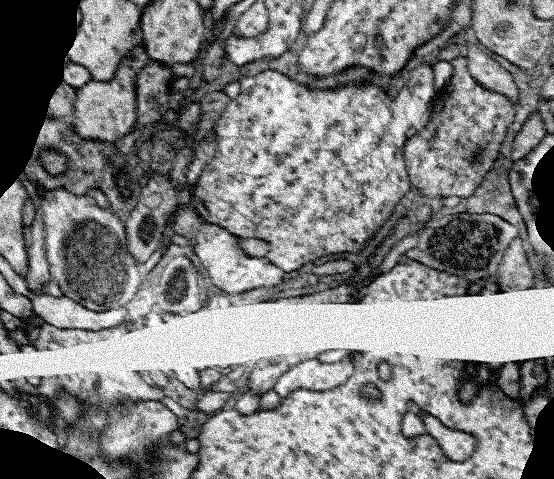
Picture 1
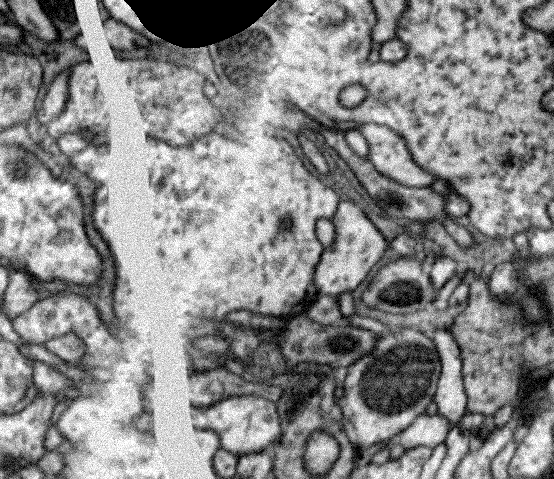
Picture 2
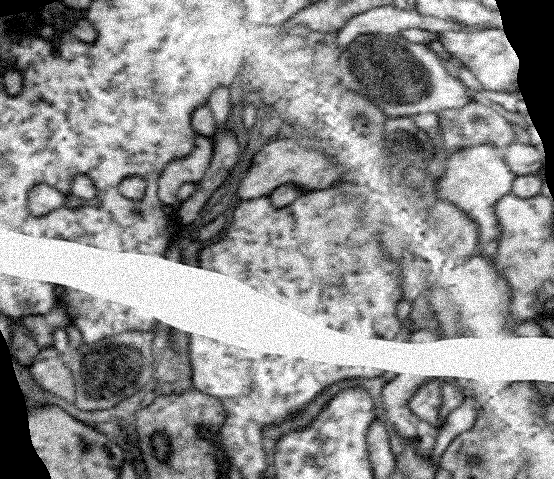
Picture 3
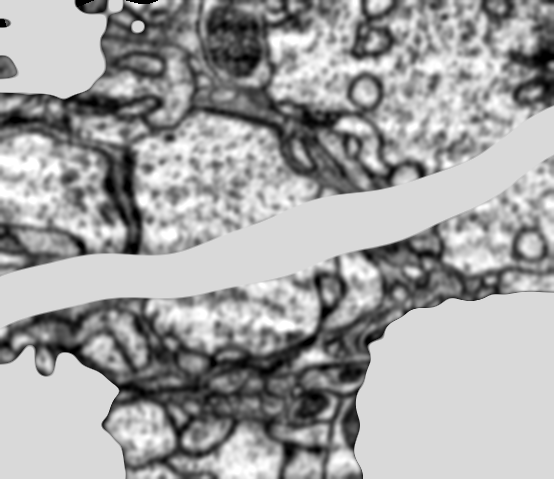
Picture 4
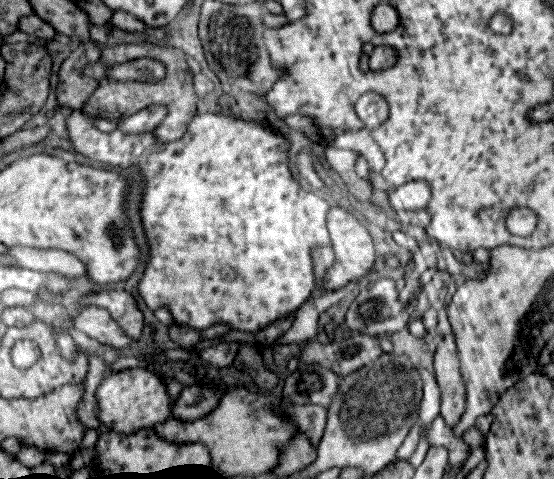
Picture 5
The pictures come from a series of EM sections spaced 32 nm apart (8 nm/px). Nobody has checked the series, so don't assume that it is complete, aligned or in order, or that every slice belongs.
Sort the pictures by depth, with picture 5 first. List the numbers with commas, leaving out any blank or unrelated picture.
5, 4, 3, 1, 2

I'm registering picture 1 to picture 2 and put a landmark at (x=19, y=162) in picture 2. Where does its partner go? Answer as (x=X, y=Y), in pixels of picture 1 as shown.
(x=441, y=18)

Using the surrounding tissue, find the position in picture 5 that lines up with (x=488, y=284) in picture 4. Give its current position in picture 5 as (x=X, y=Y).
(x=480, y=260)

